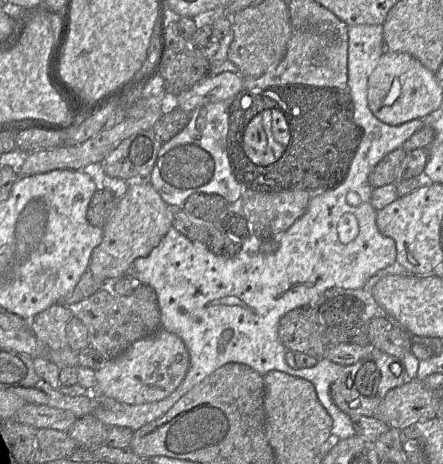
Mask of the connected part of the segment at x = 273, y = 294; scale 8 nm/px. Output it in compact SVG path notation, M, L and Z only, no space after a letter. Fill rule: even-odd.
M350 25L348 26L348 37L349 37L349 49L348 49L348 91L352 97L354 103L354 121L357 126L362 131L362 140L360 145L357 149L356 155L353 158L351 165L349 167L348 173L343 180L343 182L334 189L326 190L325 192L321 192L320 194L311 194L312 198L309 202L308 208L306 212L284 233L278 236L278 243L279 247L277 251L273 254L262 254L259 252L260 248L260 240L264 240L267 238L258 238L258 237L250 237L250 235L242 241L242 248L239 254L234 258L225 258L220 257L212 252L210 252L204 245L191 241L184 235L182 235L179 231L175 228L171 227L167 234L163 237L161 242L155 247L151 253L143 258L136 259L132 264L132 275L135 279L140 282L141 284L145 284L150 286L154 289L157 295L158 306L160 310L160 320L161 320L161 329L174 333L178 337L182 339L184 342L190 356L190 366L189 370L182 381L182 383L178 386L178 388L166 397L163 400L152 402L152 403L145 403L139 405L130 405L126 403L119 402L115 399L105 397L98 392L89 392L94 395L97 401L97 407L93 413L99 420L101 420L105 425L108 427L114 426L121 426L129 428L133 431L140 429L147 423L154 421L155 419L163 416L186 392L188 392L194 385L199 383L203 378L211 374L213 371L221 367L222 365L229 363L229 362L239 362L244 363L252 368L254 368L258 373L265 376L270 371L282 371L287 374L290 374L295 377L306 379L313 383L317 397L323 407L326 409L330 417L332 418L333 425L332 425L332 434L338 437L340 440L351 438L356 435L356 431L353 428L351 418L341 411L336 404L333 402L331 398L331 385L332 383L339 377L341 371L343 370L343 366L337 363L330 361L329 359L322 359L318 360L318 363L314 367L310 368L292 368L288 365L286 361L286 348L281 343L279 336L278 336L278 325L281 318L287 314L289 311L302 307L307 306L310 304L314 304L317 302L319 297L329 288L332 287L341 287L344 289L362 289L365 284L369 281L370 278L375 276L379 271L385 269L386 267L394 264L396 262L396 245L393 239L384 236L379 231L376 218L377 218L377 210L371 204L371 197L373 188L369 184L369 175L373 171L373 169L377 166L377 164L390 152L393 150L402 147L403 143L408 140L415 132L420 130L424 124L421 119L414 119L408 121L406 123L392 126L381 122L378 118L374 116L371 110L368 107L368 80L373 71L375 70L381 56L385 52L385 45L384 45L384 36L383 36L383 25Z

